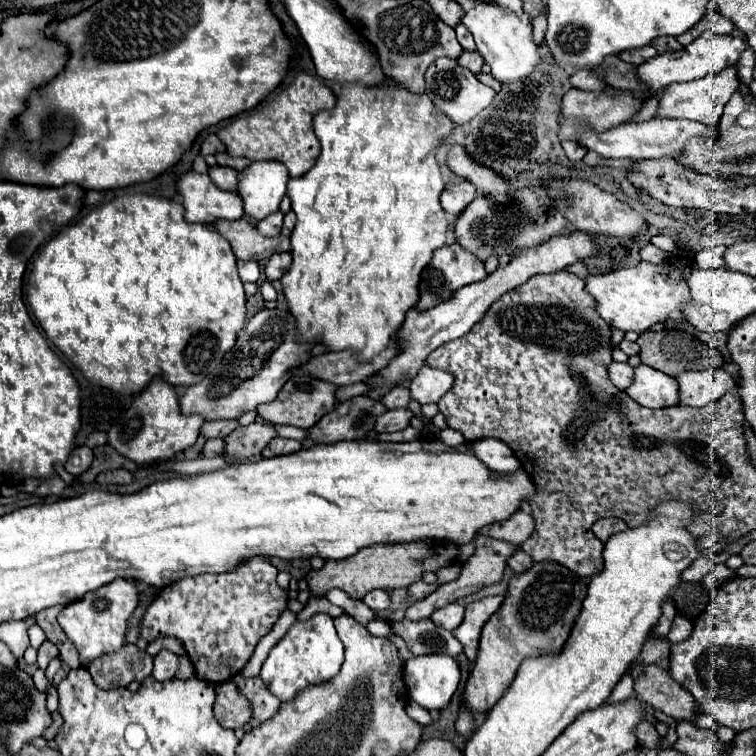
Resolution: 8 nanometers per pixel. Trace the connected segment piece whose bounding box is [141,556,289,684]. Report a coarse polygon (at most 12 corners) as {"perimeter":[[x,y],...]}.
{"perimeter":[[265,556],[165,586],[141,638],[231,680],[287,608]]}

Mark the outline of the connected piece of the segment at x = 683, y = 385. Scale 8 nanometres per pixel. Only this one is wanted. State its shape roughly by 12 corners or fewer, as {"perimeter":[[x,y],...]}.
{"perimeter":[[725,370],[683,372],[679,404],[703,408],[735,386]]}

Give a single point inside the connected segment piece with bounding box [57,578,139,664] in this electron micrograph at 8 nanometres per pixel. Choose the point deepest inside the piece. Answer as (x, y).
(96, 624)

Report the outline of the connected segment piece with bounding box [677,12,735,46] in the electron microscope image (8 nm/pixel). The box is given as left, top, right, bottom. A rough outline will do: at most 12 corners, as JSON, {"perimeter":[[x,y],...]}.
{"perimeter":[[707,12],[691,30],[681,34],[683,46],[705,30],[731,34],[733,22],[719,12]]}

